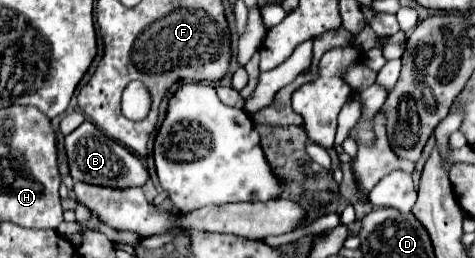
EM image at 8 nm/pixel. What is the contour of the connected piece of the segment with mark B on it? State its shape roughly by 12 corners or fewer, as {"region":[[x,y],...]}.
{"region":[[84,121],[64,139],[74,181],[144,187],[142,159]]}

